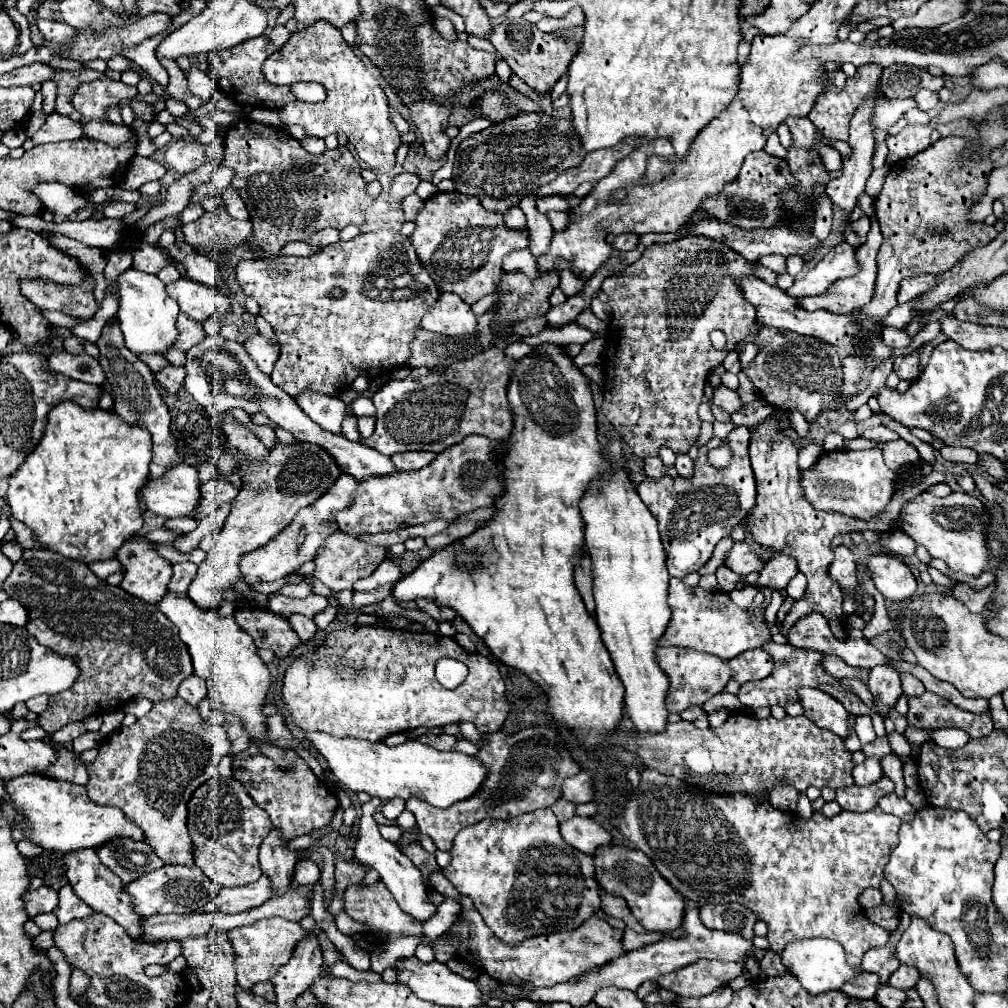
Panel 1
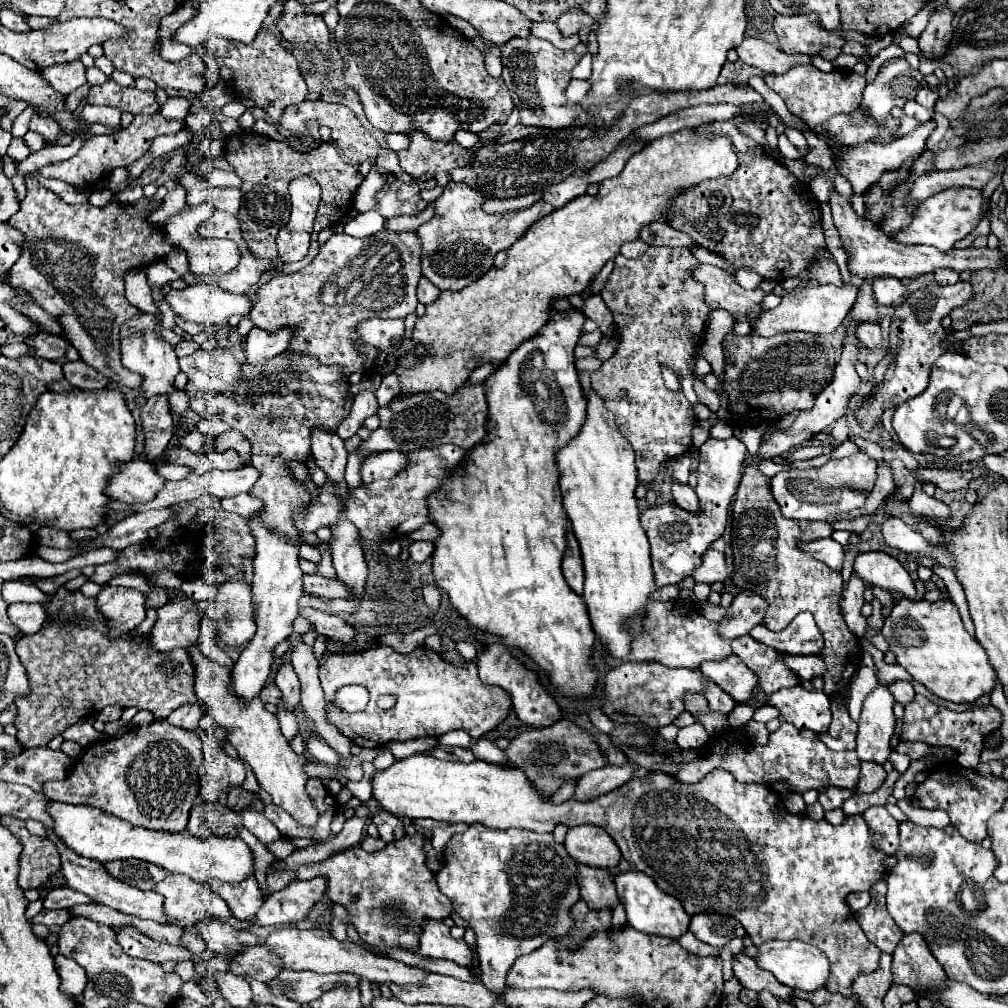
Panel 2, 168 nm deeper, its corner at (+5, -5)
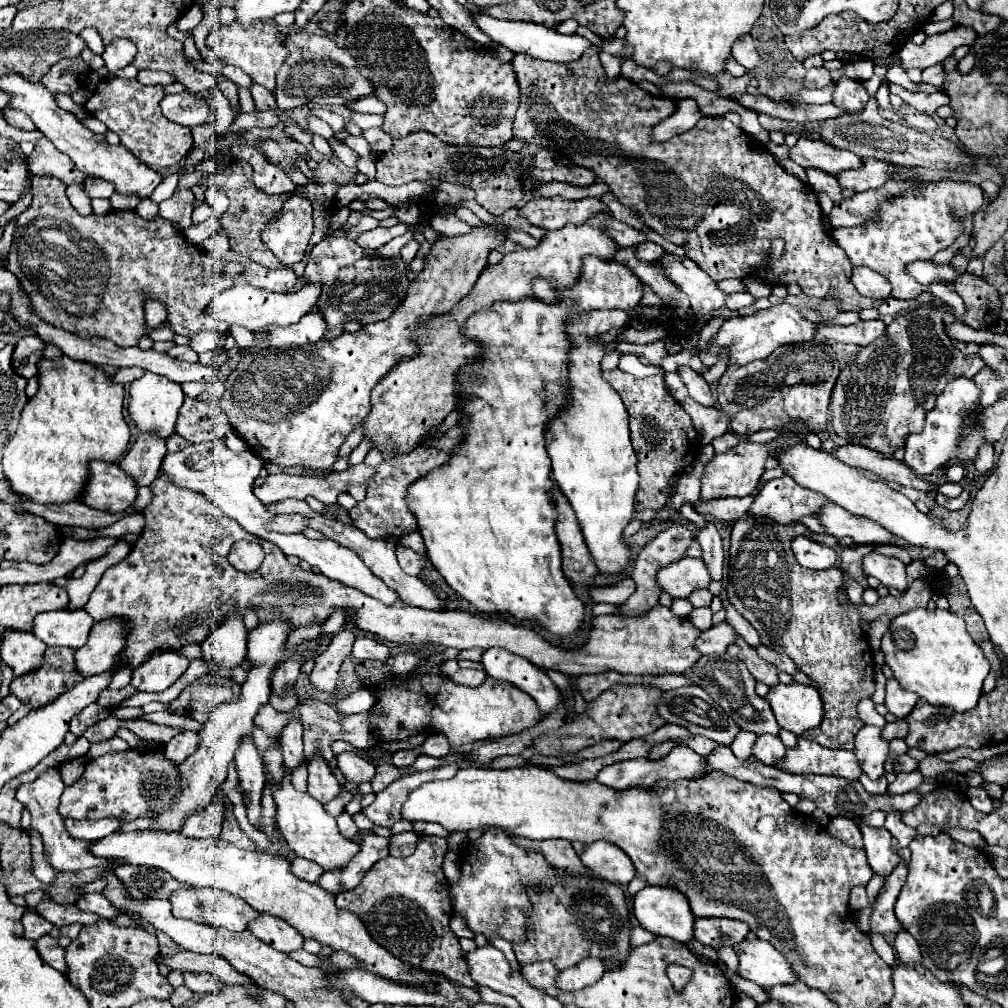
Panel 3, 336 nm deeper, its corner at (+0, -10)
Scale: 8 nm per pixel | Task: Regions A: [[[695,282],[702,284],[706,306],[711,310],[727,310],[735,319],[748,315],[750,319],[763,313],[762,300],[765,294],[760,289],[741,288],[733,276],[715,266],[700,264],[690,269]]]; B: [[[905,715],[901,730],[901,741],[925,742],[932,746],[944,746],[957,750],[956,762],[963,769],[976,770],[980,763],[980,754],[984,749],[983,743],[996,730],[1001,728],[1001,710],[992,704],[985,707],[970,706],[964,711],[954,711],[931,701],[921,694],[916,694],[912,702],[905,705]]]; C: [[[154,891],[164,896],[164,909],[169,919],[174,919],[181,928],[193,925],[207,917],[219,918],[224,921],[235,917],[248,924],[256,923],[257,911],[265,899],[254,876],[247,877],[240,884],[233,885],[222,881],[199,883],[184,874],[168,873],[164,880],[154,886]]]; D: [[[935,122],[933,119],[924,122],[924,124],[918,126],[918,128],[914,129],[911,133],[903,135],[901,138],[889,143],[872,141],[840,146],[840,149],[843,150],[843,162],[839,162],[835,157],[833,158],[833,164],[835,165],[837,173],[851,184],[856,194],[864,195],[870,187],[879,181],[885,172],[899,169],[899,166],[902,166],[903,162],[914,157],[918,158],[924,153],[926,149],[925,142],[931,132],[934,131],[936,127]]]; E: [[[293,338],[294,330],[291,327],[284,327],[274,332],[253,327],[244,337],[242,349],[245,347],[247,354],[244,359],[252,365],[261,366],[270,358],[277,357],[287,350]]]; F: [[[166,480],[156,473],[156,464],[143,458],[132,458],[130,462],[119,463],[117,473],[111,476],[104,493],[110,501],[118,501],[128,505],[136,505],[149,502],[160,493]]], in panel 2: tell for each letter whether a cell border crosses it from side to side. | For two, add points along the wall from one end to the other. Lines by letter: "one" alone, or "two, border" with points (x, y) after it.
A: one
B: one
C: two, border (209, 883), (211, 888), (226, 903), (232, 916)
D: one
E: one
F: one

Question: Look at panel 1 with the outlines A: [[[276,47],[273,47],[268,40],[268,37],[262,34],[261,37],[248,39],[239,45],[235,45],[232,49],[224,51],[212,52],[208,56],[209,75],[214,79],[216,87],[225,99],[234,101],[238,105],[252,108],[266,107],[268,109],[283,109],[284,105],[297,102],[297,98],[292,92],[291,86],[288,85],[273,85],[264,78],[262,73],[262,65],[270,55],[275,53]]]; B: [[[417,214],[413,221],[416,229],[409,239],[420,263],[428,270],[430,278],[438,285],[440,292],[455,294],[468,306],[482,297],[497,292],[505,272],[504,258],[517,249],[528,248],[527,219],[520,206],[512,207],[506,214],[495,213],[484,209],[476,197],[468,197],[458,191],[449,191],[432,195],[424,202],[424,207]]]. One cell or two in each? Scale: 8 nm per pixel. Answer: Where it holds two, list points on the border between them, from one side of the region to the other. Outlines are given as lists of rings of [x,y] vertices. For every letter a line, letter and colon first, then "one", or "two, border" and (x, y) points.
A: one
B: two, border (503, 214), (502, 219), (507, 227), (512, 230), (525, 231)

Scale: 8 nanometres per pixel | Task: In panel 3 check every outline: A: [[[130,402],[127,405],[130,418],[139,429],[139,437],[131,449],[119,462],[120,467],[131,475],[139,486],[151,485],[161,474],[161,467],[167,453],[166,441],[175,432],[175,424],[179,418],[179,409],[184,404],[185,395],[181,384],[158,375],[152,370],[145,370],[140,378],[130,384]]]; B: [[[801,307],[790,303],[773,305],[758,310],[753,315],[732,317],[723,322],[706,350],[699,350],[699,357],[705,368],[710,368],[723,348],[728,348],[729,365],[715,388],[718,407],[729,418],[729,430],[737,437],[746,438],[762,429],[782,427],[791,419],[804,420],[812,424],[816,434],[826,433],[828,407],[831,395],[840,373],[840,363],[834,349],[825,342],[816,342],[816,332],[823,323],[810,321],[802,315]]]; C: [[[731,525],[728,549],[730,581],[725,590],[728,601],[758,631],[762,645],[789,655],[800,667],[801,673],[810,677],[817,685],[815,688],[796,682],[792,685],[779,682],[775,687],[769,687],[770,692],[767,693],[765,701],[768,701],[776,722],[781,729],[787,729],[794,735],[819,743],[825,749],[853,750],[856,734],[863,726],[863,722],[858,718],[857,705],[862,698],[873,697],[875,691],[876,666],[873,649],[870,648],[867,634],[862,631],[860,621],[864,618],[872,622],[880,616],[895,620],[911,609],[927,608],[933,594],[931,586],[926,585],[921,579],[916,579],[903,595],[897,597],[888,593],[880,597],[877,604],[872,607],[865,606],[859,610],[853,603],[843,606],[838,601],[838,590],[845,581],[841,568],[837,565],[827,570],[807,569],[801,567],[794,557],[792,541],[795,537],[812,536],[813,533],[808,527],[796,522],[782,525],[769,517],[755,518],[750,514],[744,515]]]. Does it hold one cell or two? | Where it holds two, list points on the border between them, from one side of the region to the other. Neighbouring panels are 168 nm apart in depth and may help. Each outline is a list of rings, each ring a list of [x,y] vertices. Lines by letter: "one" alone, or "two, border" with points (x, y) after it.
A: two, border (140, 432), (142, 430), (153, 430), (166, 438)
B: two, border (814, 340), (783, 344), (763, 358), (755, 358), (743, 364), (730, 363)
C: two, border (817, 688), (816, 690), (823, 702), (823, 717), (817, 726), (807, 730), (801, 736)

